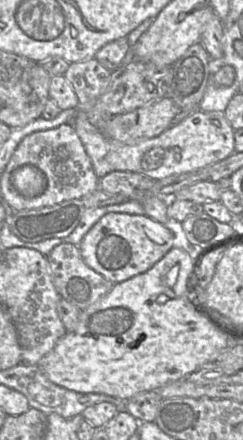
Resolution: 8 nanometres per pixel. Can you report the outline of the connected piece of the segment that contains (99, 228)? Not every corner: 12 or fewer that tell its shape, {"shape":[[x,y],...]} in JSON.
{"shape":[[108,213],[84,236],[84,262],[113,284],[174,247],[146,215]]}

